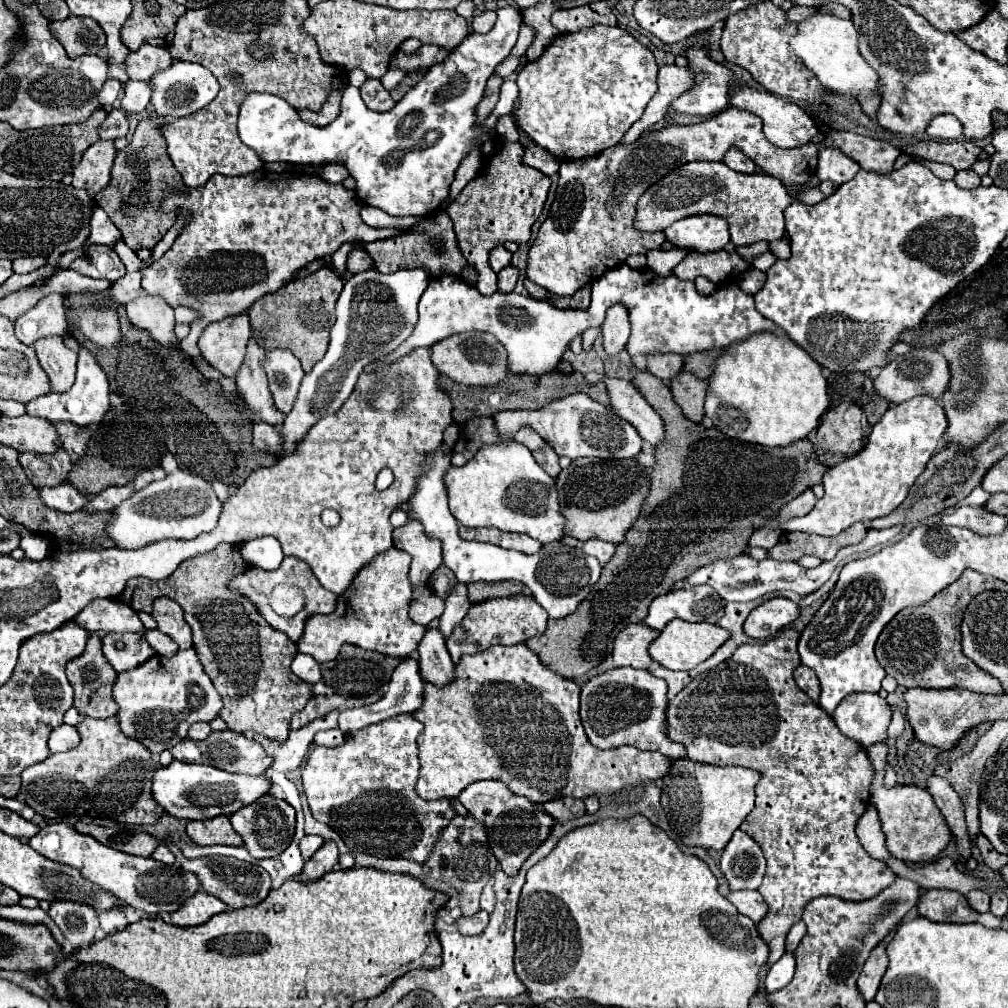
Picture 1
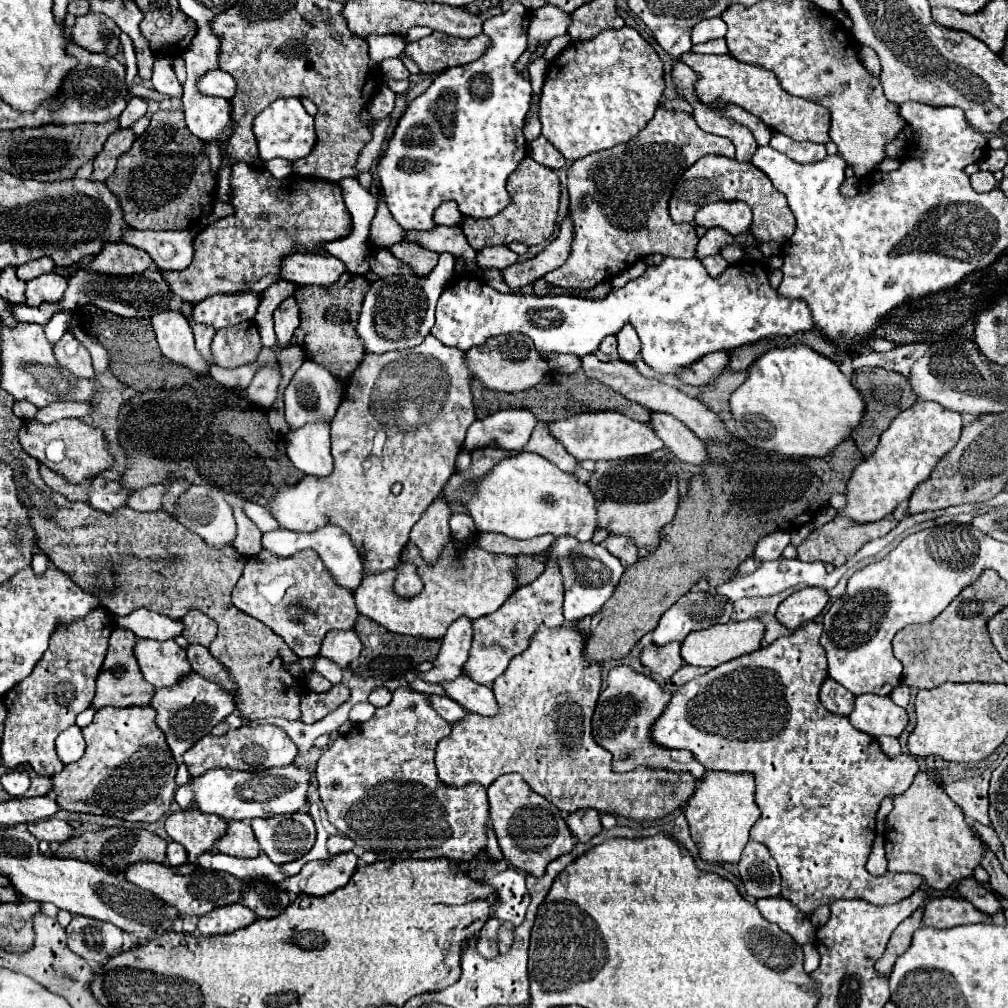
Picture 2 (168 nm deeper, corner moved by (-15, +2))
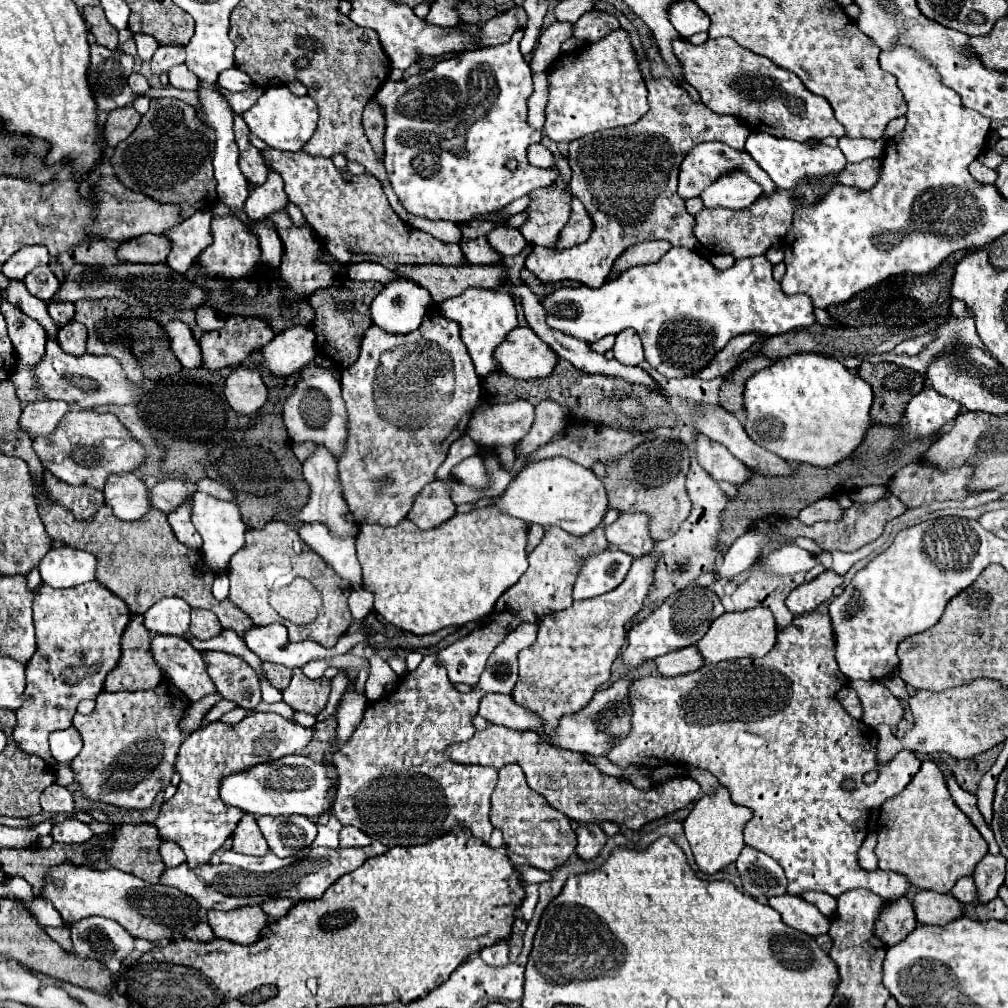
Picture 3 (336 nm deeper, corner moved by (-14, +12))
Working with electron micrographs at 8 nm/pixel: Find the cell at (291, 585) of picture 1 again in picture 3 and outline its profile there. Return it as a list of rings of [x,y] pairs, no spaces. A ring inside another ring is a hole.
[[[273,520],[259,530],[249,528],[245,532],[243,548],[233,554],[227,566],[227,576],[231,580],[229,600],[241,608],[255,626],[279,622],[289,630],[293,642],[313,640],[325,648],[333,648],[353,622],[347,606],[351,584],[329,568],[329,564],[297,534],[293,538],[293,530],[295,528],[287,522]]]

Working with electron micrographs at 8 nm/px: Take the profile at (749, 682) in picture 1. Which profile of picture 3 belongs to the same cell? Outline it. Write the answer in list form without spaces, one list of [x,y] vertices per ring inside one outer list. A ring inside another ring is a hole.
[[[801,614],[787,628],[779,630],[775,648],[763,658],[705,664],[699,672],[677,678],[645,676],[635,680],[629,700],[631,730],[613,742],[607,758],[617,766],[637,764],[659,768],[663,764],[687,764],[711,772],[731,792],[735,804],[745,804],[753,810],[753,818],[745,824],[745,844],[769,854],[783,866],[789,880],[789,894],[821,890],[839,898],[853,888],[867,888],[883,900],[895,900],[909,890],[911,884],[907,884],[907,878],[897,872],[867,872],[859,868],[857,850],[867,838],[871,808],[899,794],[919,772],[921,760],[903,750],[889,764],[879,766],[875,760],[877,732],[865,722],[851,718],[837,700],[837,692],[845,686],[849,686],[849,680],[839,672],[835,662],[835,638],[829,614]],[[871,770],[877,770],[879,776],[873,784],[865,784],[863,776]],[[845,778],[857,784],[853,792],[841,788]]]

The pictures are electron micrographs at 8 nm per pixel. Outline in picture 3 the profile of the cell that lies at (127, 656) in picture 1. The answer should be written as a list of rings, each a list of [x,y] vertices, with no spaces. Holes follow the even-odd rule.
[[[153,636],[151,650],[163,676],[179,686],[191,702],[217,692],[213,680],[207,676],[203,654],[195,650],[185,638]]]

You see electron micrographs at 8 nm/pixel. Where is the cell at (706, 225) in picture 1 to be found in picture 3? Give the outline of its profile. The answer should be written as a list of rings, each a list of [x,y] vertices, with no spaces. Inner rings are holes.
[[[733,170],[715,180],[709,188],[701,192],[701,200],[707,208],[731,208],[741,210],[751,206],[759,196],[763,194],[763,188],[749,178],[743,170]]]

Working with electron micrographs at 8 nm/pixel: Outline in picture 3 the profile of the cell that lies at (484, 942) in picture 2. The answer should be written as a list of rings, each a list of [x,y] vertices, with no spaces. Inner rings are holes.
[[[497,942],[497,944],[487,946],[487,948],[483,948],[479,952],[479,956],[483,958],[483,962],[489,964],[489,966],[505,966],[509,962],[507,954],[509,954],[509,950],[507,950],[505,942]]]

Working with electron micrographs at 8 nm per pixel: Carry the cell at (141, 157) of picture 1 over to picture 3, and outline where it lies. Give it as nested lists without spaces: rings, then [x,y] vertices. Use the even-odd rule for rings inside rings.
[[[171,98],[151,100],[151,108],[141,118],[133,134],[127,140],[119,142],[117,148],[113,150],[111,164],[123,186],[135,192],[143,192],[163,204],[169,204],[169,202],[179,204],[183,218],[189,218],[193,216],[193,212],[209,210],[217,204],[217,190],[215,190],[217,182],[213,176],[213,160],[211,160],[213,146],[215,146],[215,130],[197,118],[195,108],[191,108],[181,100],[171,100]]]

